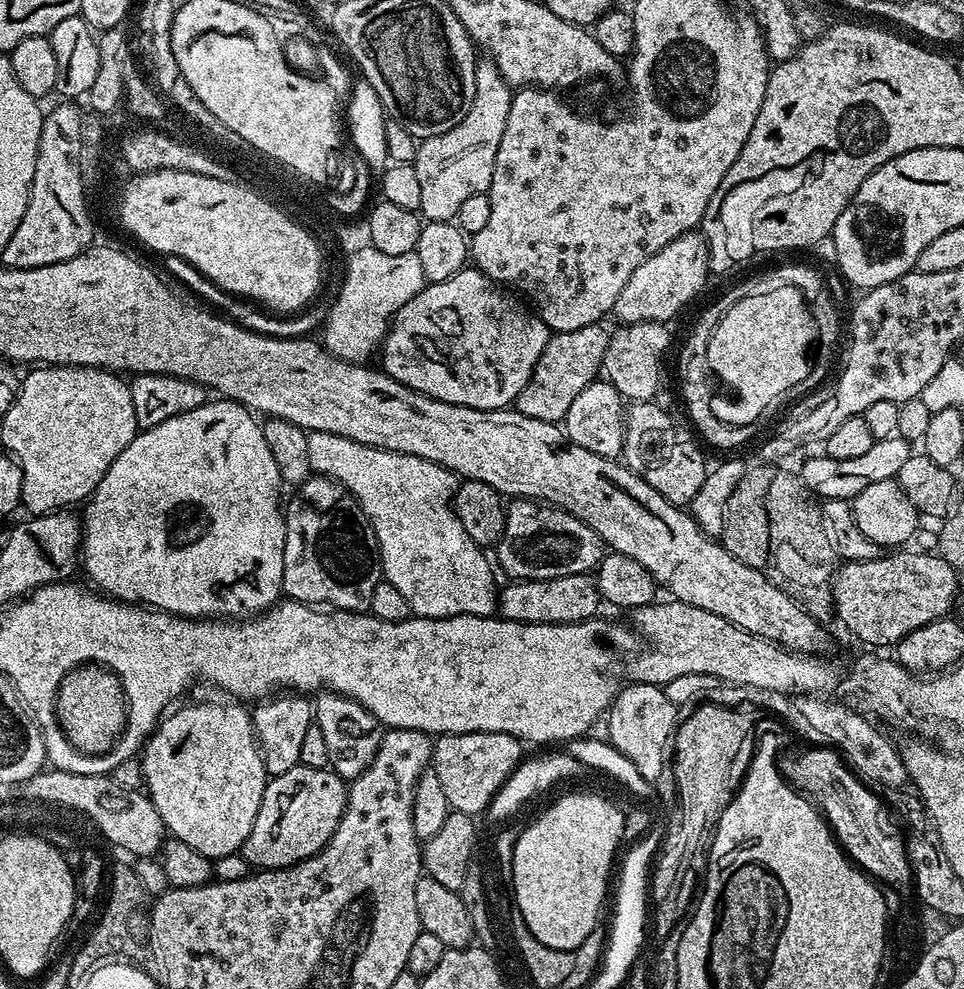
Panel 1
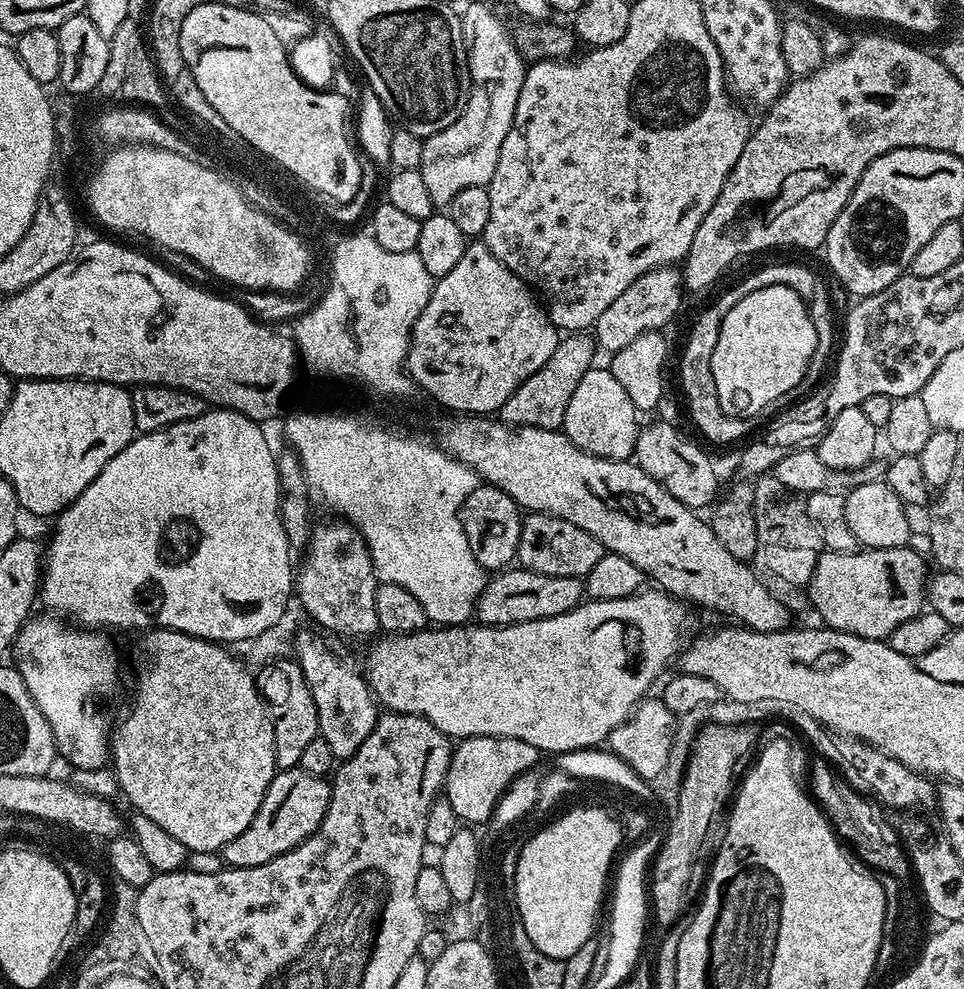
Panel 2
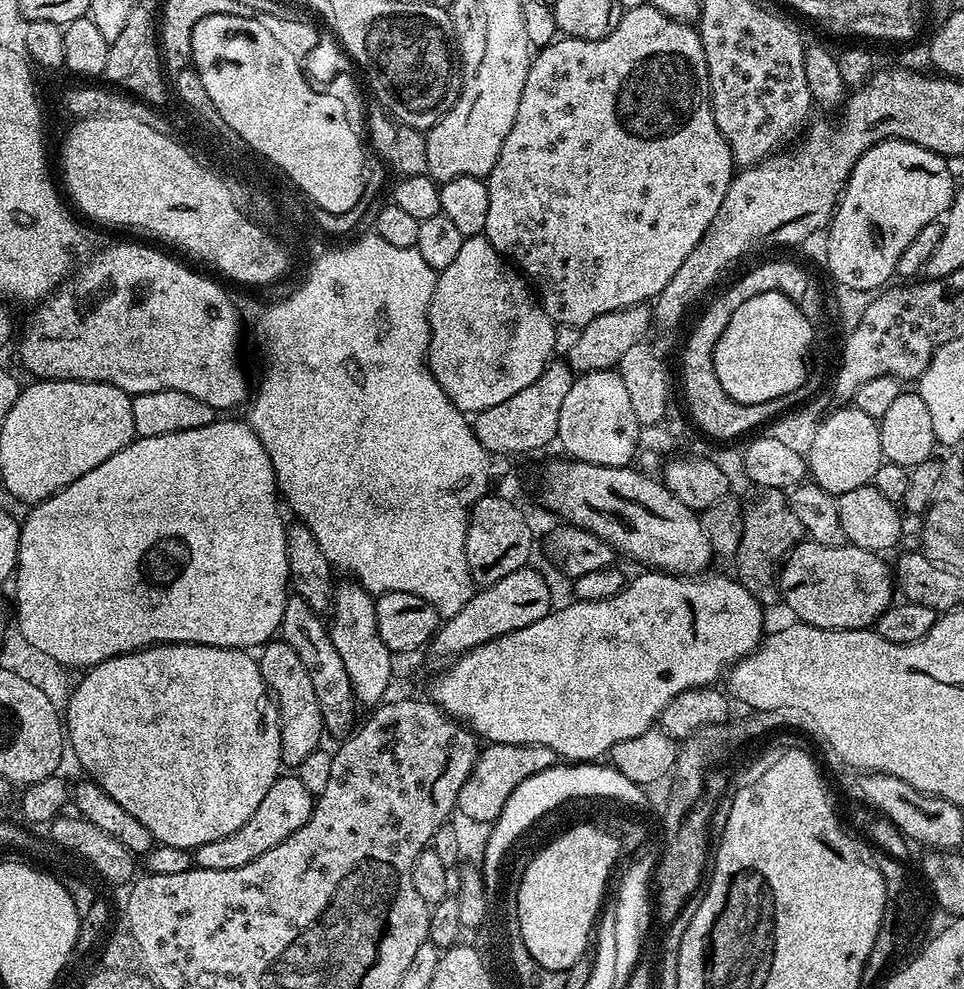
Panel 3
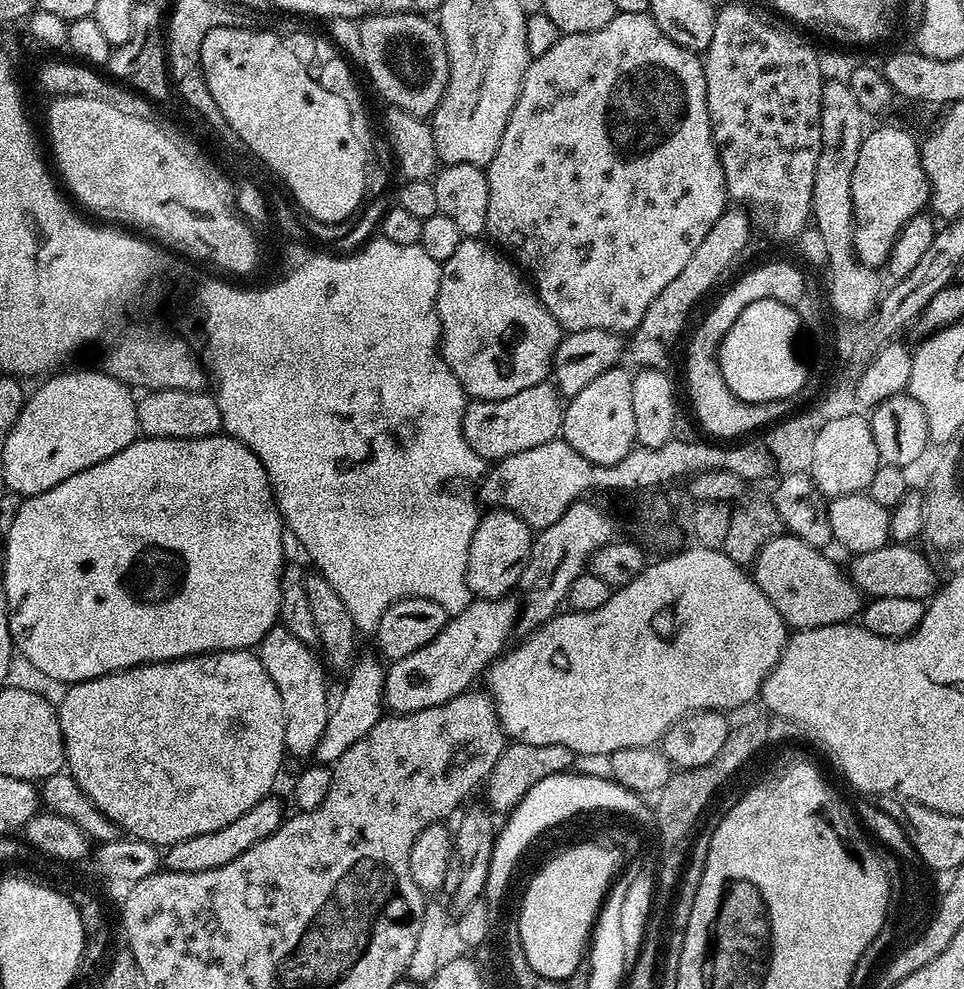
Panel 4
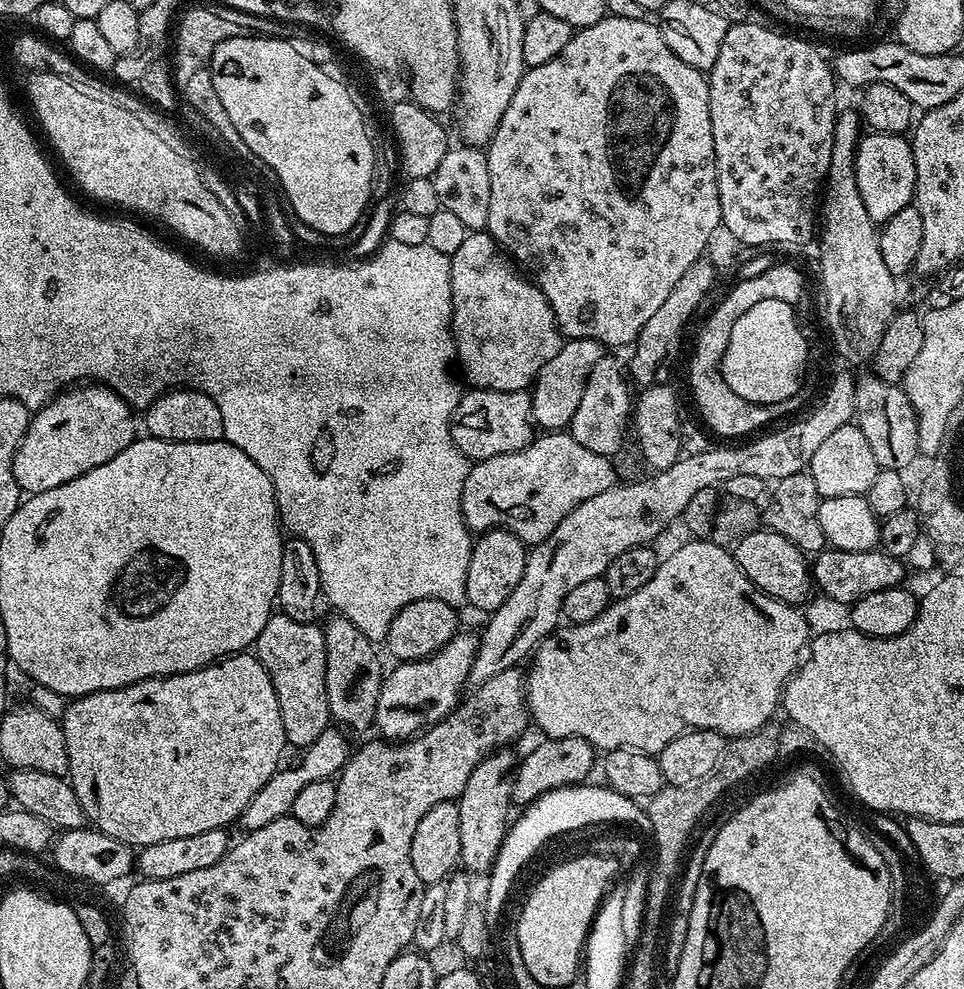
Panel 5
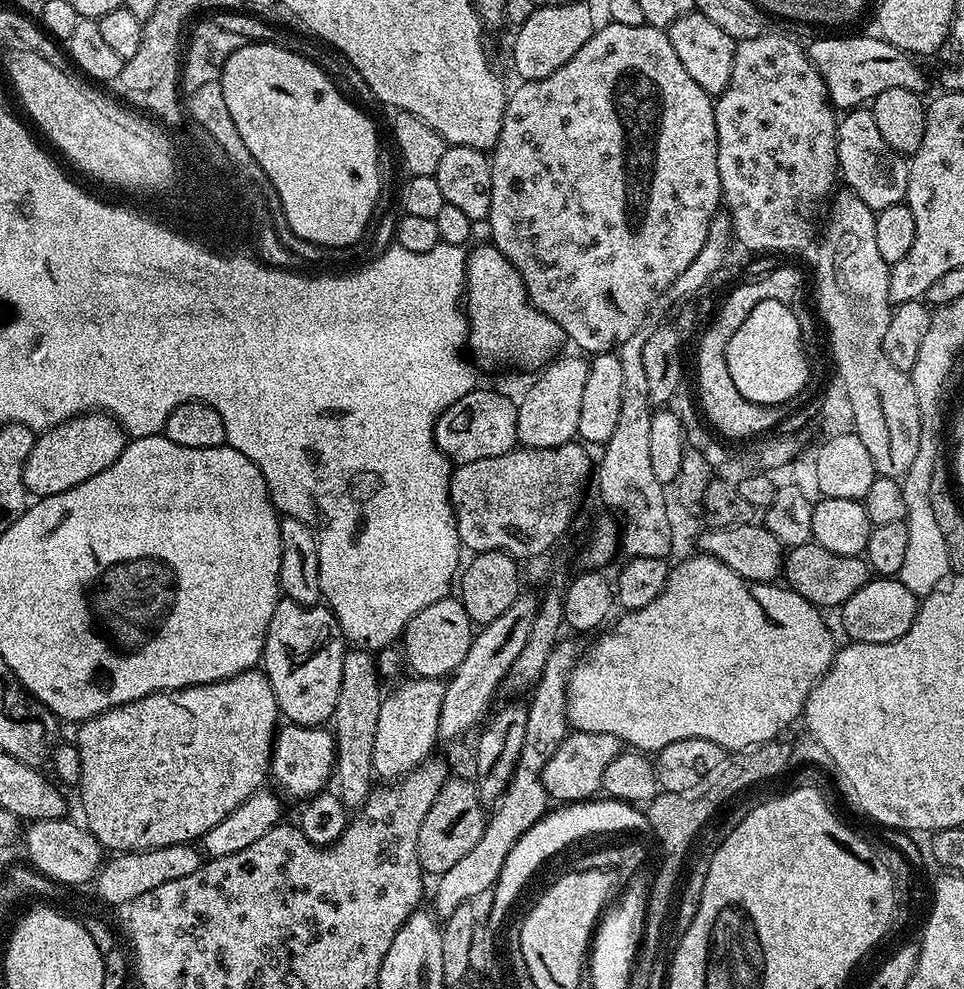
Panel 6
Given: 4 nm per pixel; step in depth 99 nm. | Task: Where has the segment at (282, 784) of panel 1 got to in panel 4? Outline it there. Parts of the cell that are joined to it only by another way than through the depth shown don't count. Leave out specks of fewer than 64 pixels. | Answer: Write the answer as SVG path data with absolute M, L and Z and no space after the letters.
M275 795L269 796L258 806L246 810L242 818L230 822L230 826L222 826L222 830L214 830L210 834L198 834L198 838L186 838L177 844L169 844L166 848L166 868L170 872L201 872L214 870L218 866L226 866L226 862L234 862L238 854L246 854L250 846L254 846L262 838L266 838L274 830L278 830L281 820L285 819L286 812L280 809Z

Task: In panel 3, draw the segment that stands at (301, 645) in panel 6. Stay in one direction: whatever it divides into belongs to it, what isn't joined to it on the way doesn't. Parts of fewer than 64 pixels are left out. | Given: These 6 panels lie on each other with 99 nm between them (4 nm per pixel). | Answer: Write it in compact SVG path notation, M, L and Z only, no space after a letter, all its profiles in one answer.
M273 638L263 645L258 659L262 678L274 697L276 707L280 709L281 761L295 766L314 754L314 750L321 747L323 740L320 739L326 736L318 694L314 694L314 682L310 682L310 670L306 670L302 658L298 658L298 650L293 650L283 638Z

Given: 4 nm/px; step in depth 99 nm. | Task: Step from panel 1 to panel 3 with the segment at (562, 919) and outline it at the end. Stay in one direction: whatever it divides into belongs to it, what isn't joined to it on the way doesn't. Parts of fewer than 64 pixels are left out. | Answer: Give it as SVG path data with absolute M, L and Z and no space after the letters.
M593 824L574 825L569 832L564 832L557 840L550 841L532 861L528 860L523 865L523 876L517 890L518 922L522 942L525 943L530 958L546 966L546 970L567 973L568 969L589 951L590 937L593 935L602 901L605 899L604 887L607 886L608 875L611 874L612 867L622 851L620 841L613 833Z

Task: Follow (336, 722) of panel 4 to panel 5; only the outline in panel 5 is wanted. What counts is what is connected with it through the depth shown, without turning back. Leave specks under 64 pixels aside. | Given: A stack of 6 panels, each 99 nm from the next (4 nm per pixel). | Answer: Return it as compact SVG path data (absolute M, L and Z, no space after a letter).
M329 726L322 734L318 734L318 738L314 738L312 745L303 749L301 756L304 757L301 758L300 765L297 768L281 767L270 778L270 782L266 782L266 786L262 786L262 790L258 790L258 794L254 794L254 798L250 798L246 810L242 810L240 815L239 827L244 827L245 833L262 830L262 826L289 815L298 793L306 786L310 786L310 782L322 782L339 776L350 755L347 738L349 739L336 726Z

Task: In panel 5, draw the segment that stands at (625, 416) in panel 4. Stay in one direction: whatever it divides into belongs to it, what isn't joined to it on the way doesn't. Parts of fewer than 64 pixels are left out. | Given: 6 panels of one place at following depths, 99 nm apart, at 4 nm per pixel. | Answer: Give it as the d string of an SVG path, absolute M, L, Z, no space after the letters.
M605 354L603 358L594 365L594 370L586 378L586 390L582 390L582 402L578 402L578 411L575 412L574 418L570 425L572 437L586 450L594 450L594 454L615 457L615 452L624 444L624 435L629 435L630 421L634 416L634 392L628 389L630 385L629 377L626 375L626 368L623 363L619 364L615 360L615 355Z

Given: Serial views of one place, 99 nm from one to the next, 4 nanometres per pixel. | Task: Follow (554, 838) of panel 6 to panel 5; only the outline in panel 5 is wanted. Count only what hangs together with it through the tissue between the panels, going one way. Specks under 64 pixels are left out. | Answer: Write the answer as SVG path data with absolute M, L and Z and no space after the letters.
M592 783L571 784L568 788L550 790L537 796L534 803L521 811L524 813L517 820L515 817L511 821L508 833L505 834L502 846L498 850L498 858L492 863L492 870L486 876L488 897L485 898L484 904L482 903L482 911L489 922L501 919L505 915L504 903L508 900L508 891L511 890L516 875L547 840L552 840L563 832L573 834L579 828L588 828L592 825L633 824L636 828L651 829L652 823L647 811L637 801L618 794L612 788Z

